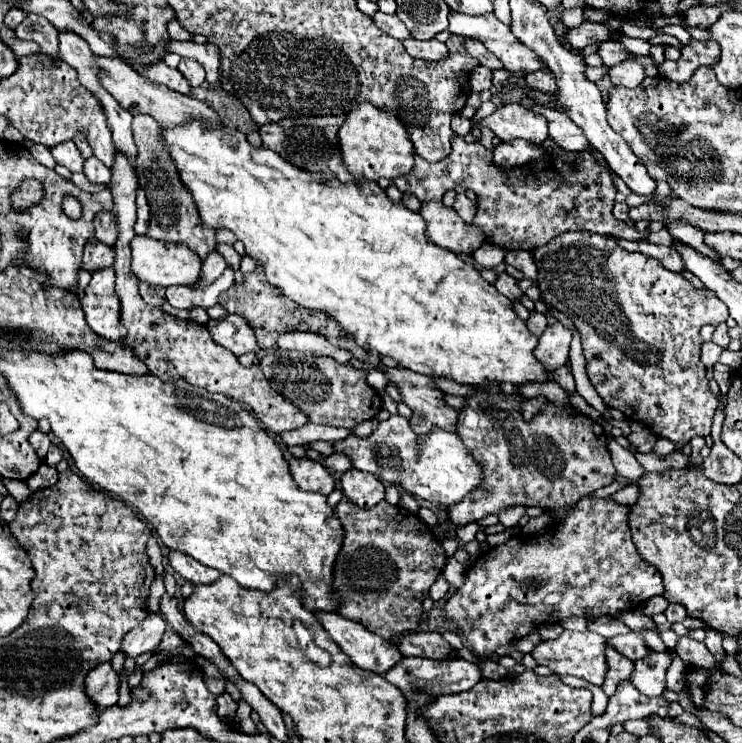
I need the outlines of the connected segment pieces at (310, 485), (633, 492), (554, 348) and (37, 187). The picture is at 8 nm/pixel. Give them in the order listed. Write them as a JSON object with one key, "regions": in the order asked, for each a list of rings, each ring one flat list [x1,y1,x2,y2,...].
{"regions":[[[293,458,289,462,289,466,291,466,291,474,301,490,317,492,323,496,333,492,335,478,323,462,309,460,309,458]],[[629,484,629,486,625,486,623,490,619,490,617,494,613,494,613,498,615,498,619,504,629,504,629,506,633,506,633,504,637,502,637,496,639,496,637,484]],[[561,322,549,324,535,348,539,362,543,362,543,366,547,366,549,370,557,370,559,366,565,366,569,362,571,338,573,332]],[[31,178,31,180,25,180,25,182,19,186,19,190,13,192,11,208,13,208,15,212,25,212,25,210,29,210,31,206,39,204,43,198,45,198,45,190,43,190,41,182]]]}

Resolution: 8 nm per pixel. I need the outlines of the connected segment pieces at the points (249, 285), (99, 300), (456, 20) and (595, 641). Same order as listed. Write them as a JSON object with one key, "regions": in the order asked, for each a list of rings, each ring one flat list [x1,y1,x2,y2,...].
{"regions":[[[257,266,251,274,247,274,243,278,243,284,233,284,227,292,223,292,219,296,219,300,217,300,217,304,223,306,231,314,241,314,249,322,249,326,253,328,255,338,257,338,257,344,261,344,263,350,275,348,279,334,292,331,305,332,305,330,295,330,293,326,299,320,304,324,305,310,311,310,299,306,289,299,283,298,281,292,267,282,265,272,263,272,261,266]],[[103,268,93,272,89,286,81,296,81,306,87,318,87,324,99,336,107,340,123,340,127,328,119,326,121,306,115,292,115,270]],[[451,12,449,14,449,32,467,36,473,40,479,40,485,44,487,50,491,50,501,62,505,64,507,70,519,72,535,72,543,68,535,56,533,50,523,46,509,26,505,26,495,14,481,14,481,16,469,16,463,12]],[[565,630,557,640,545,640,535,646,531,656,537,660,537,664,551,668,555,674,571,674,577,678,583,678,595,686,601,686,607,674,607,660,605,660,605,646,607,640,595,632,573,632]]]}

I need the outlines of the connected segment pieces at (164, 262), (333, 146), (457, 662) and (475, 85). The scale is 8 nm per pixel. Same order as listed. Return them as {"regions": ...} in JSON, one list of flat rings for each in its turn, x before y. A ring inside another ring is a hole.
{"regions":[[[135,236,131,240,131,252,133,252,133,274,151,286,195,286,197,280,201,278,201,266,203,260,185,244,171,244,171,242,161,242,153,240,149,236]],[[311,116,311,118,285,118,281,122,269,122,259,126,259,134,263,140,263,148,269,148,281,154,283,160,301,168,301,170,315,170,319,172,325,182,331,178,339,178,339,172,345,170,345,162,341,156,341,148,337,142,337,132,345,116]],[[404,656,403,660,385,674,384,678,387,682,397,686,407,698,413,696,413,690,423,688,425,692,437,696,437,694,455,694,455,692,463,692,471,686,475,686,477,682,483,680,483,674,479,670,477,664,471,664,463,658,455,658,455,660,445,660,445,662,437,662,437,660,425,660,421,657,407,657]],[[477,66,477,68,471,72,469,86,471,86,471,90,475,90,475,92,489,90,489,88,491,88,491,78,493,78,493,72,491,72,489,68]]]}

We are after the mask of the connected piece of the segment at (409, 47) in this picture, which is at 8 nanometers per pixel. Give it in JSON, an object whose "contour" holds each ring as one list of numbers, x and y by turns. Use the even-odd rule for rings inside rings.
{"contour":[[405,38,403,40,405,50,413,58,423,58,423,60,441,60,447,54,447,46,439,40,415,40,415,38]]}

